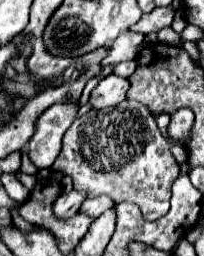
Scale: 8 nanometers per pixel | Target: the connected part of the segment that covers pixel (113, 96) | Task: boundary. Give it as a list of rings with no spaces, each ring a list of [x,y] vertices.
[[[107,75],[103,77],[97,87],[89,95],[91,109],[105,109],[105,107],[115,107],[125,99],[125,93],[129,89],[129,81],[121,79],[117,75]]]

